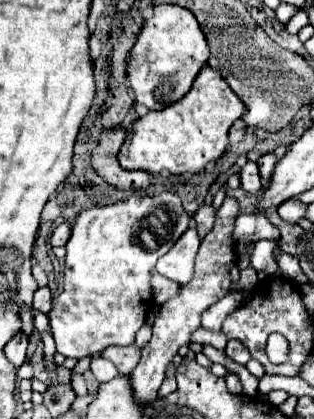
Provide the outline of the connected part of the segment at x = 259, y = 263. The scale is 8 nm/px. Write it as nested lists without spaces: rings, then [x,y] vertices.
[[[262,240],[254,246],[254,252],[252,252],[252,266],[254,270],[268,270],[272,276],[280,276],[280,268],[276,262],[272,262],[272,248],[276,244],[274,242],[268,242],[268,240]]]

